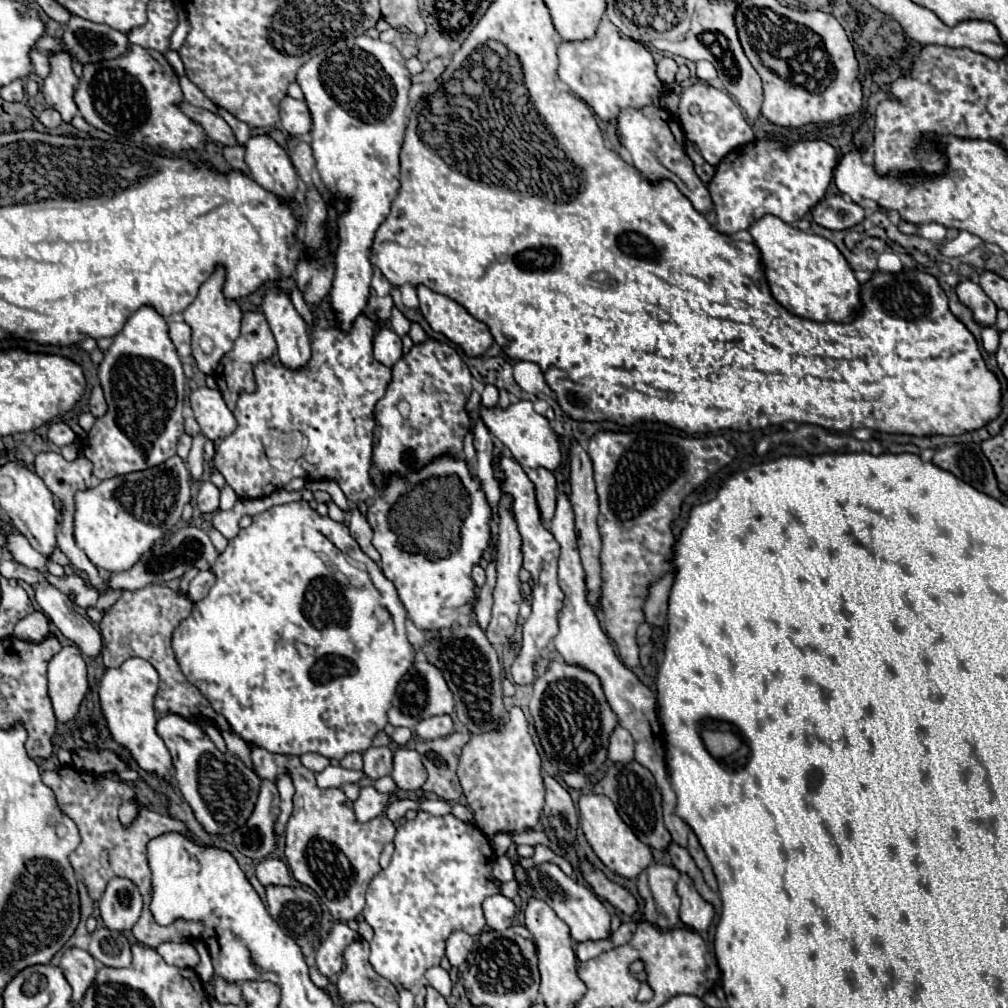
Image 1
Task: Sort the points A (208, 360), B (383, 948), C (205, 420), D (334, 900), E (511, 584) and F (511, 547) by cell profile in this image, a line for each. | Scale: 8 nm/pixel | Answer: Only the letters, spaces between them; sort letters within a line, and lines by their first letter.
A
B
C
D
E F

